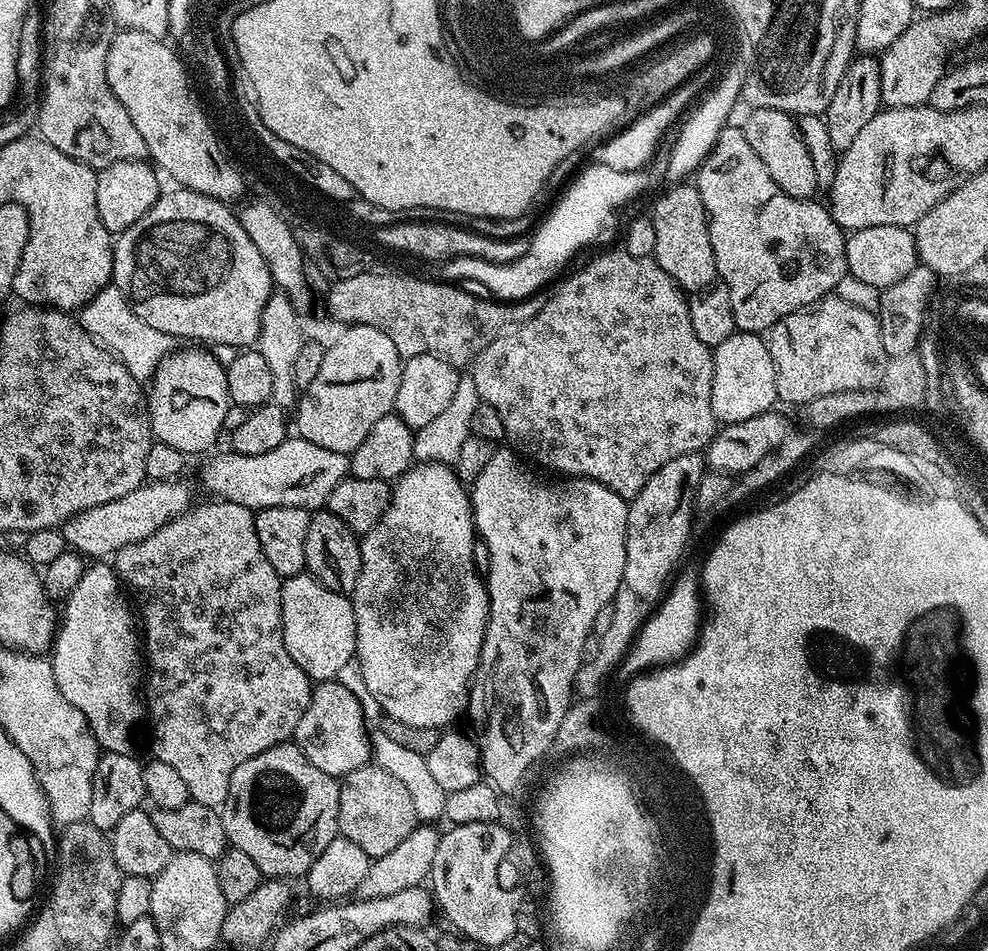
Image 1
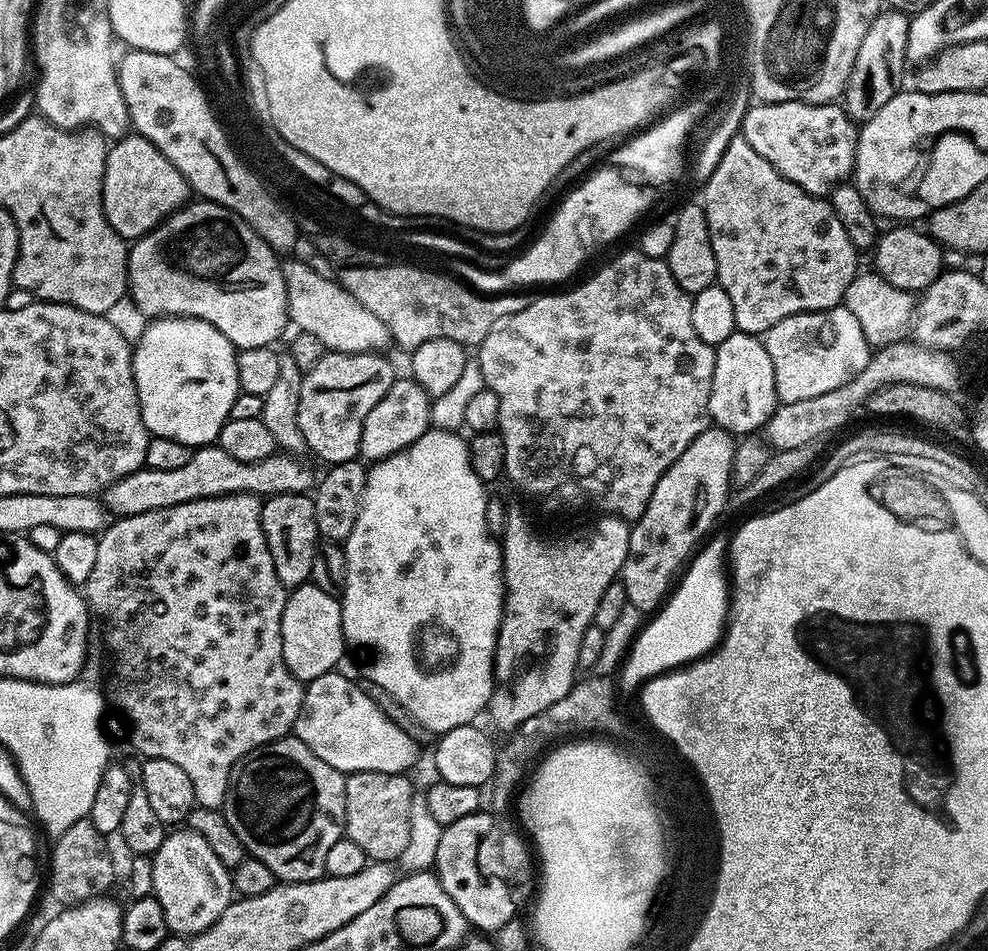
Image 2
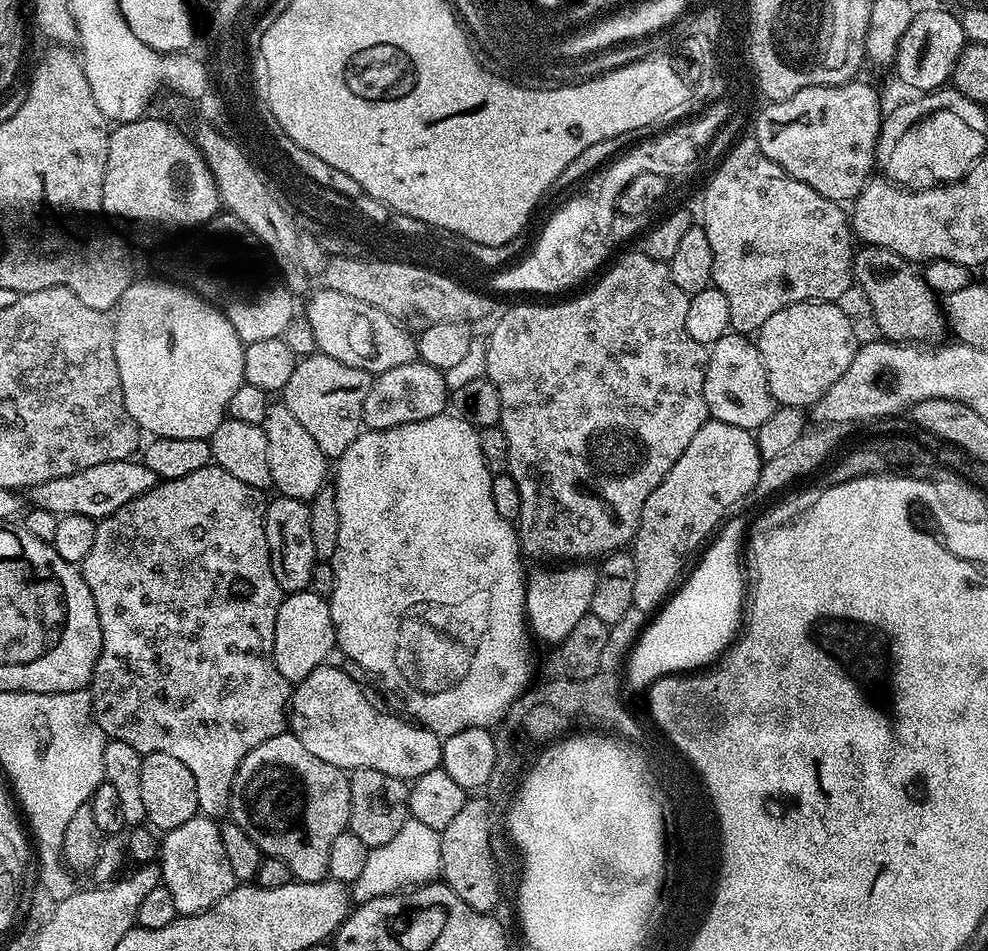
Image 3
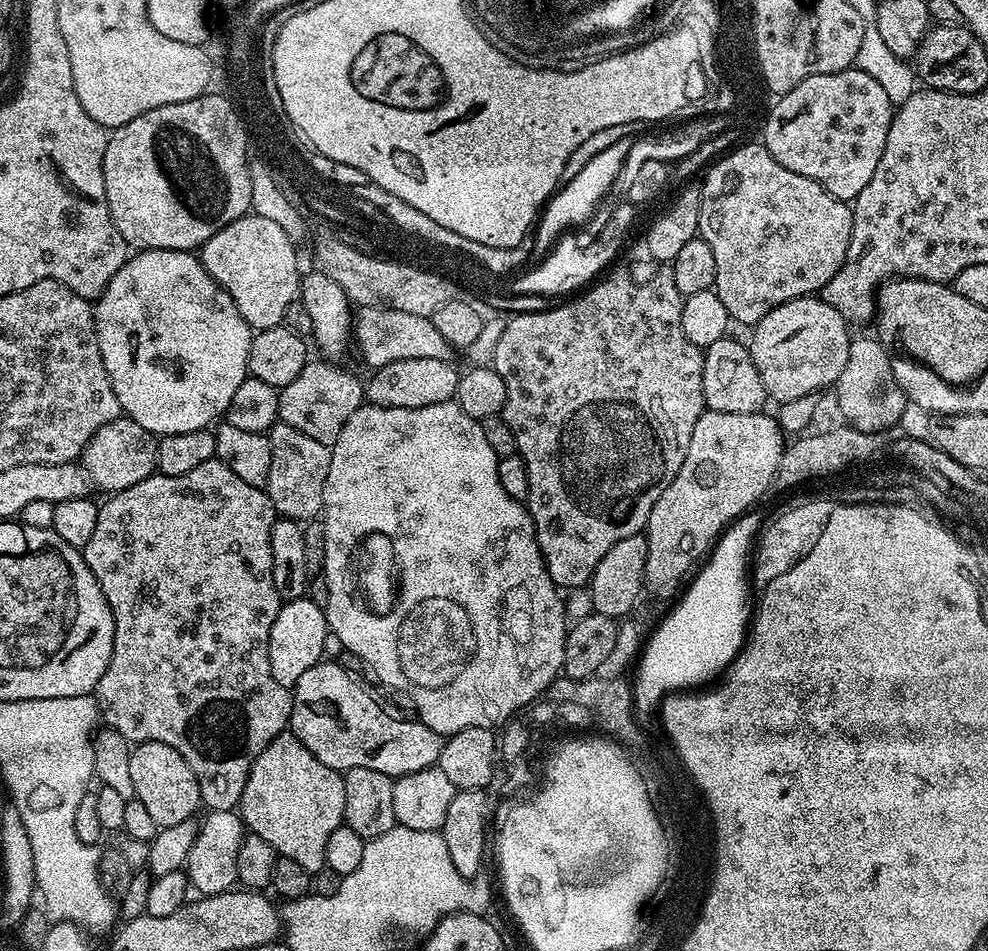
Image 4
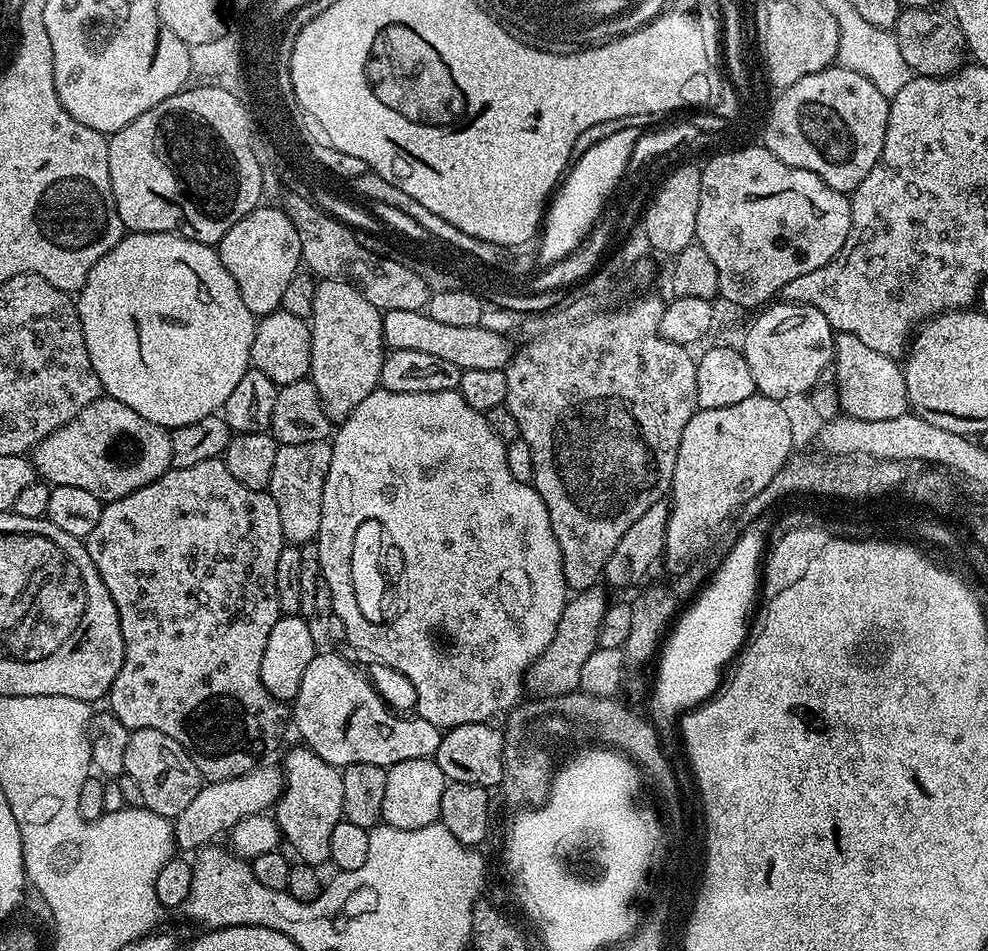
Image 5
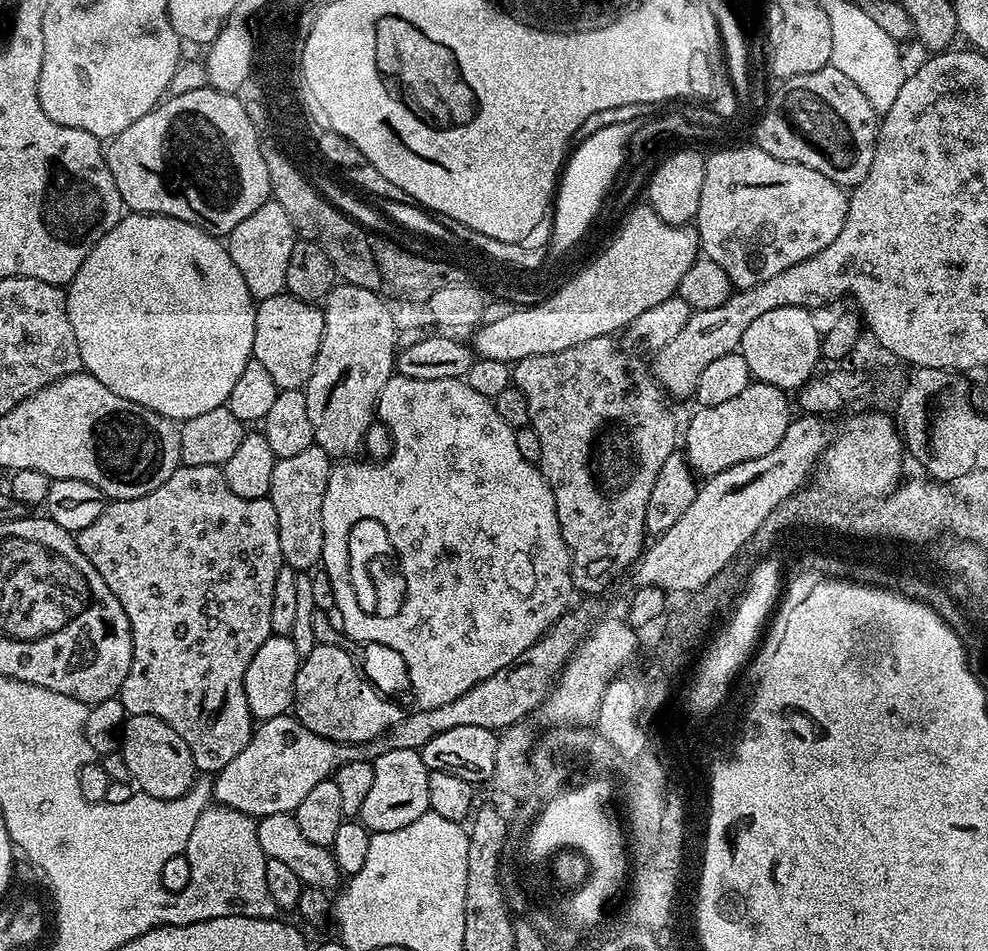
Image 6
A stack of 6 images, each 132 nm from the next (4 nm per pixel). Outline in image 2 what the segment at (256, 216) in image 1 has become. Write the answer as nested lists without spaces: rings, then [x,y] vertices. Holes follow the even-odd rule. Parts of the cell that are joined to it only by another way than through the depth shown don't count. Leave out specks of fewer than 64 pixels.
[[[307,259],[283,261],[288,319],[301,332],[314,334],[329,352],[379,352],[389,347],[388,328],[354,294],[350,294],[335,279],[322,278],[312,270]]]

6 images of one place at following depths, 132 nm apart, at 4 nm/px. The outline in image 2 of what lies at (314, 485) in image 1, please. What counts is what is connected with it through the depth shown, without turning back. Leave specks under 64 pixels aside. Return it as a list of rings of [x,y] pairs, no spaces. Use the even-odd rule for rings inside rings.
[[[205,446],[195,449],[190,462],[185,462],[181,468],[154,470],[142,467],[134,474],[126,474],[126,478],[118,478],[118,482],[104,489],[102,503],[113,517],[119,518],[235,492],[249,492],[251,496],[261,498],[299,492],[308,494],[313,491],[318,476],[312,473],[306,461],[300,459],[304,458],[296,454],[277,454],[262,458],[262,462],[238,462],[238,458],[230,458],[230,454],[219,446]]]

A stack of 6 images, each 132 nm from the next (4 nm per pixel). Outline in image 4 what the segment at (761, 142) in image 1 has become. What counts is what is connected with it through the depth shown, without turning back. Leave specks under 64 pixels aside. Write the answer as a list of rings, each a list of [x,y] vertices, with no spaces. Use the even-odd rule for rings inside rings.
[[[858,67],[847,68],[834,74],[818,74],[802,81],[794,90],[782,99],[780,108],[774,105],[774,114],[768,123],[768,142],[764,146],[771,156],[786,170],[802,174],[821,184],[834,198],[851,202],[866,182],[870,182],[878,162],[882,159],[882,150],[886,150],[886,134],[890,130],[894,106],[886,98],[886,90]]]

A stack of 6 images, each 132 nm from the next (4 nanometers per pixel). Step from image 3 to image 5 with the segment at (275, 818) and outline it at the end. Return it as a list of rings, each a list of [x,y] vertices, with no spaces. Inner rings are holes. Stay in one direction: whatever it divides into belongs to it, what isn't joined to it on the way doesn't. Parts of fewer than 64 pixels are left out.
[[[299,746],[282,763],[284,791],[274,805],[274,819],[280,835],[297,852],[299,859],[313,866],[330,861],[330,833],[344,819],[342,810],[342,771],[318,758],[312,749]]]

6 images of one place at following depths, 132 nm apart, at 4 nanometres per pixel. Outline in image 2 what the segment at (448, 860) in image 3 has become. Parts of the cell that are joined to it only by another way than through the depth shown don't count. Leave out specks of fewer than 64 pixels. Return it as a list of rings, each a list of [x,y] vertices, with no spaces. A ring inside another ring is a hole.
[[[481,810],[474,814],[466,814],[466,818],[458,818],[458,822],[444,825],[434,865],[434,875],[442,882],[442,890],[450,894],[454,906],[458,906],[462,914],[467,913],[471,916],[476,924],[486,928],[495,928],[507,920],[512,909],[509,899],[514,894],[507,884],[498,882],[495,878],[484,880],[480,874],[478,866],[480,842],[483,835],[490,833],[491,820],[488,820],[488,817],[491,813],[488,810]]]

